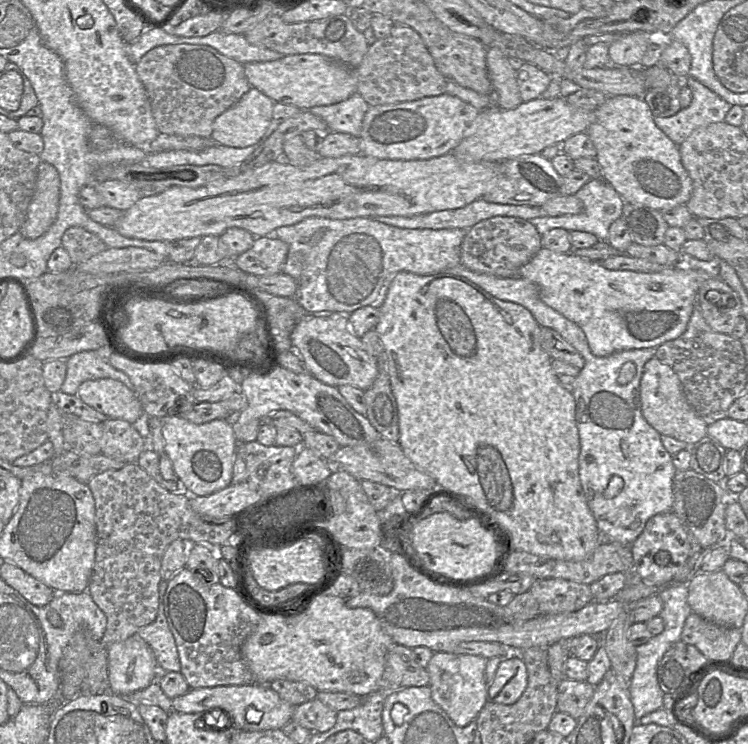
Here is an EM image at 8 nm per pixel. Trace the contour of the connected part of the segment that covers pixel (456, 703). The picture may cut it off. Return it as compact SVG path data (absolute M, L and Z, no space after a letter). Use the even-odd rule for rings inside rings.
M435 652L426 667L430 676L432 699L457 726L464 727L475 720L489 700L485 680L487 660L487 658L477 655Z

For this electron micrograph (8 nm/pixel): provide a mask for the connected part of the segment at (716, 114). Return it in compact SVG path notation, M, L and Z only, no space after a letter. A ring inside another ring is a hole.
M687 76L684 81L692 91L692 101L686 108L681 108L675 115L670 117L654 116L654 122L675 144L678 146L696 129L711 123L722 122L732 107L715 92L704 86L698 80Z

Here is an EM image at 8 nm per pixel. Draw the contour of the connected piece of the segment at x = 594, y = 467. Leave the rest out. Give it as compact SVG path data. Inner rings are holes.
M472 274L472 282L490 293L492 296L511 301L528 309L540 327L549 327L557 331L582 355L584 366L577 371L572 394L575 399L575 420L579 432L579 477L587 503L592 511L600 533L601 542L619 542L632 545L645 528L647 521L654 515L673 511L673 478L676 467L672 455L666 450L661 434L644 418L640 400L640 381L644 366L648 360L655 357L656 348L629 349L615 352L611 355L595 356L588 345L583 330L561 313L545 304L539 294L536 284L525 278L502 278L492 274ZM626 362L635 364L635 374L626 384L619 384L617 378L621 367Z

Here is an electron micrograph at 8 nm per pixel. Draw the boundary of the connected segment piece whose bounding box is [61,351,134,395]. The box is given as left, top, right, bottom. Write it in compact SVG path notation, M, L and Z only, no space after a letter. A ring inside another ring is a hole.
M83 351L66 360L66 378L61 386L63 393L74 395L81 383L87 380L111 378L125 384L129 389L134 386L129 377L114 368L107 360L103 351Z

